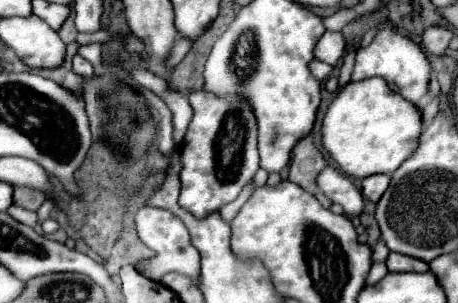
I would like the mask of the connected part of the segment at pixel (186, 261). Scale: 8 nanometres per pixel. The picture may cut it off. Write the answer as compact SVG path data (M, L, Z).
M144 206L138 212L136 212L135 220L136 232L138 232L138 238L152 250L156 250L158 255L150 259L141 259L136 269L144 277L159 281L164 274L170 272L180 272L184 276L188 276L194 284L198 284L198 272L200 272L200 254L196 252L196 248L192 246L190 242L190 236L188 236L188 230L184 228L184 222L176 216L172 216L172 212L168 210Z

